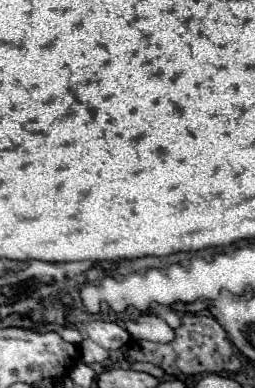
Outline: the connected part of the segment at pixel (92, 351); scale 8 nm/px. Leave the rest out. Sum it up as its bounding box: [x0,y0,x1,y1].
[79,337,109,365]

